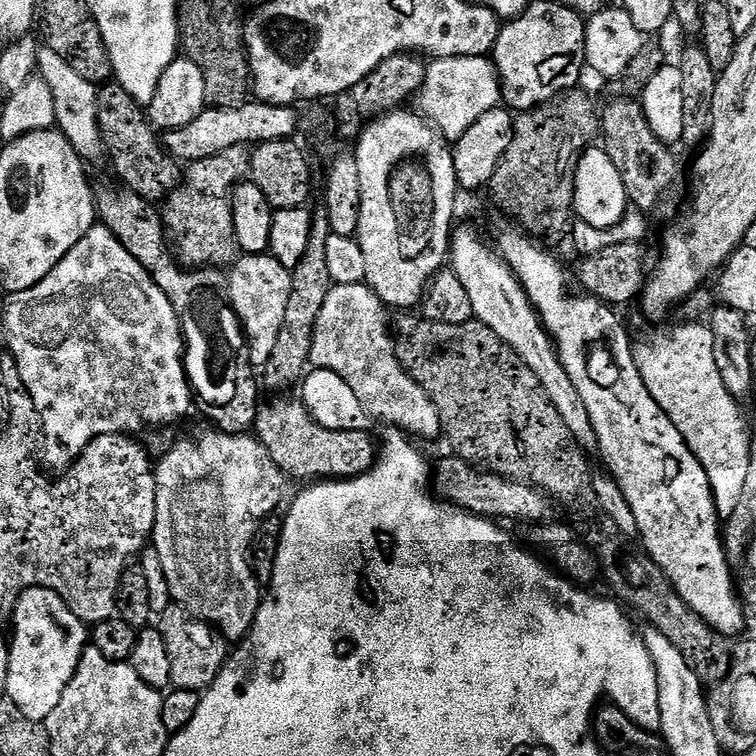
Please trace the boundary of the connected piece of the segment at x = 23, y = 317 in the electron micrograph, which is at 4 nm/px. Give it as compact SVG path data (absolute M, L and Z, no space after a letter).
M97 226L89 230L85 236L79 240L76 245L64 255L62 262L58 262L58 266L54 266L54 270L50 270L50 274L46 274L46 278L42 278L42 282L38 282L38 286L30 286L30 290L22 290L21 292L13 292L7 297L8 305L4 308L4 316L2 316L2 323L6 326L8 331L6 337L7 351L10 353L13 360L16 361L18 366L18 374L22 378L22 382L26 386L26 390L30 394L30 398L34 402L36 412L40 415L40 423L38 425L39 431L42 433L42 440L44 436L44 460L42 456L42 464L49 473L56 472L55 474L63 474L80 459L80 455L86 450L86 446L90 446L90 442L94 442L94 438L102 438L103 436L118 436L121 434L137 434L143 428L156 428L159 424L168 424L171 420L176 420L179 416L184 416L191 410L192 404L194 408L194 393L192 391L192 385L188 383L188 374L184 370L184 354L186 351L186 345L182 335L182 329L180 326L180 319L176 317L176 311L171 302L166 298L166 294L162 294L162 290L155 284L150 278L150 274L146 271L135 258L133 258L126 246L122 246L122 242L118 242L118 238L114 238L114 234L110 234L110 230L103 226Z

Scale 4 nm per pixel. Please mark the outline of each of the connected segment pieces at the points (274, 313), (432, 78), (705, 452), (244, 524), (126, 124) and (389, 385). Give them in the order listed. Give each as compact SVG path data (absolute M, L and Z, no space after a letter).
M271 254L241 255L236 263L231 265L227 278L226 291L232 308L236 311L236 319L240 321L248 362L253 369L263 369L270 353L274 351L278 330L282 330L282 318L286 318L286 302L290 302L292 293L292 273Z
M459 56L458 58L433 59L428 64L428 73L418 93L419 111L435 124L441 136L454 142L482 114L494 110L501 103L500 76L488 56Z
M684 322L681 328L673 332L664 332L653 340L635 341L632 353L636 359L638 370L646 382L646 390L662 406L666 418L678 426L678 434L690 446L690 450L706 470L706 478L710 478L710 490L714 494L716 512L721 521L728 520L730 514L738 506L738 498L746 482L746 473L750 467L750 438L753 433L748 429L744 416L740 413L741 405L726 390L722 382L722 374L718 374L718 365L714 362L714 334L711 327L704 322Z
M211 430L204 432L197 440L180 440L164 457L160 464L155 465L156 473L156 521L152 531L151 543L156 544L156 556L160 559L160 568L164 571L164 580L168 583L168 592L173 596L175 603L184 607L187 612L192 613L205 624L212 625L225 640L229 642L239 642L247 636L254 618L258 614L258 606L262 599L262 584L256 581L256 576L252 573L252 564L248 561L248 551L252 548L252 539L256 536L256 527L260 520L264 520L280 504L280 491L284 488L286 477L280 471L280 467L270 458L266 446L262 446L260 441L252 434L241 434L231 436L229 432Z
M108 82L96 93L100 137L104 139L107 159L120 178L119 183L142 199L160 202L182 183L182 168L162 147L157 129L150 123L145 109L115 82Z
M367 283L333 284L314 326L309 365L313 369L325 368L338 374L338 378L354 390L358 402L362 402L373 421L381 420L388 424L384 426L432 440L441 435L440 415L426 390L422 390L398 362L390 328L388 332L388 315L389 309Z

